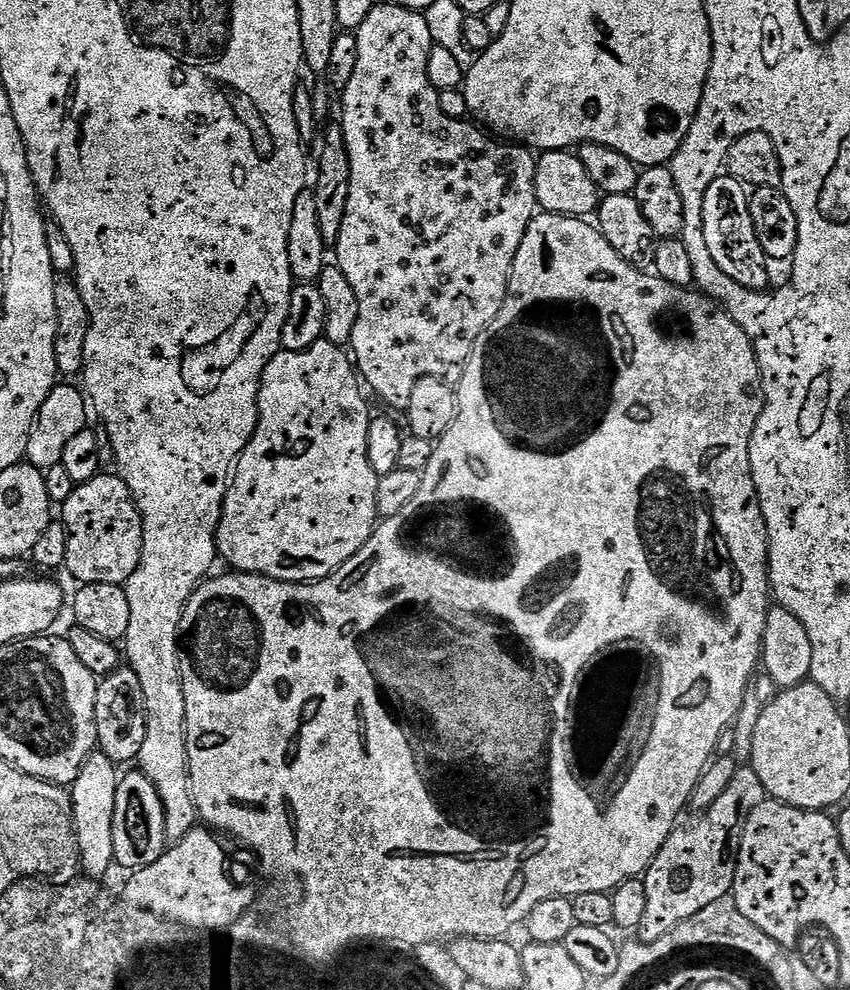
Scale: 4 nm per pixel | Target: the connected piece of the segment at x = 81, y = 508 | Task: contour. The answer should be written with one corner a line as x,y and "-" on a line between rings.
101,474
85,484
77,484
76,489
66,498
62,506
62,523
68,532
66,542
66,562
64,568
74,579
80,580
81,585
86,584
118,584
125,585
138,570
138,562
142,558
144,549
144,523
140,511
132,500
126,482
119,474

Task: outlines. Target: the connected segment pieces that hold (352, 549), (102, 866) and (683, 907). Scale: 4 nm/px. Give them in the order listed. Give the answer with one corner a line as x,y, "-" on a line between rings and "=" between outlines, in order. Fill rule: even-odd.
321,338
314,342
314,346
301,352
281,350
276,353
260,379
260,393
256,399
256,429
236,462
220,511
220,524
216,528
216,551
221,561
232,564
228,566
238,572
255,572
257,576
269,576
272,580
281,580
287,584
310,584
313,580
326,578
331,572
341,568
347,560
354,558
354,554
358,554
358,550
362,550
362,546
366,546
378,523
376,495
380,477
370,466
370,458
366,454
370,411
368,412
368,404
364,401
363,391
365,392
365,389
362,387
361,377
349,353
339,344
331,344
329,340
=
99,750
86,758
78,778
70,785
72,794
72,809
74,810
74,830
76,831
76,841
80,851
80,868
83,875
88,878
104,878
108,872
108,867
114,864
114,802
116,801
116,791
120,785
118,766
108,755
=
737,767
734,778
730,778
730,786
714,806
699,813
693,824
673,828
670,838
666,838
662,850
658,850
642,877
646,886
646,915
638,929
641,941
650,943
670,934
674,926
686,922
686,918
694,918
698,910
706,910
710,902
723,900
731,893
736,865
733,857
728,857
728,843
731,840
733,843
746,819
740,807
745,804
745,809
757,808
765,798
763,780
754,769

